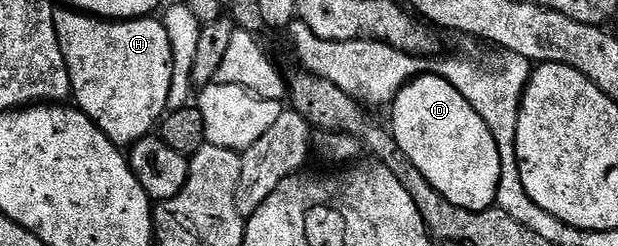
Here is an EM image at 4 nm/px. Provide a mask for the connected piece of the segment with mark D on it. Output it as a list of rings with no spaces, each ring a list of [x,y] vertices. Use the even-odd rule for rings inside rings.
[[[427,73],[419,75],[406,83],[398,94],[394,96],[393,103],[389,104],[390,123],[388,130],[393,135],[396,145],[404,149],[408,161],[420,169],[420,173],[452,205],[469,211],[488,211],[498,202],[498,186],[500,185],[500,149],[496,149],[496,137],[484,125],[480,113],[464,101],[464,97],[448,81],[439,75]]]

